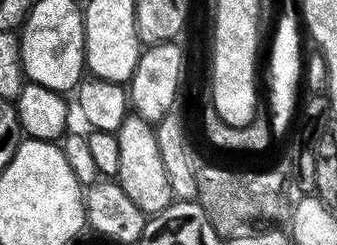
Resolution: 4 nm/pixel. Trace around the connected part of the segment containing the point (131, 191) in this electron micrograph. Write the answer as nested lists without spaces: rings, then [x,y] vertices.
[[[129,113],[114,134],[118,141],[118,173],[114,177],[115,182],[144,216],[162,213],[162,209],[174,202],[174,196],[170,189],[170,177],[166,177],[166,165],[162,165],[162,149],[158,149],[155,126],[142,116]]]

